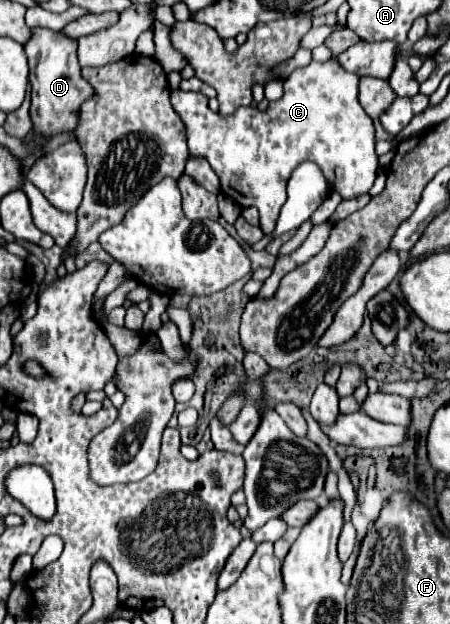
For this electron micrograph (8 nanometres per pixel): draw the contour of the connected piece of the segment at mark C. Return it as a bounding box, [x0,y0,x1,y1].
[170,58,378,234]

